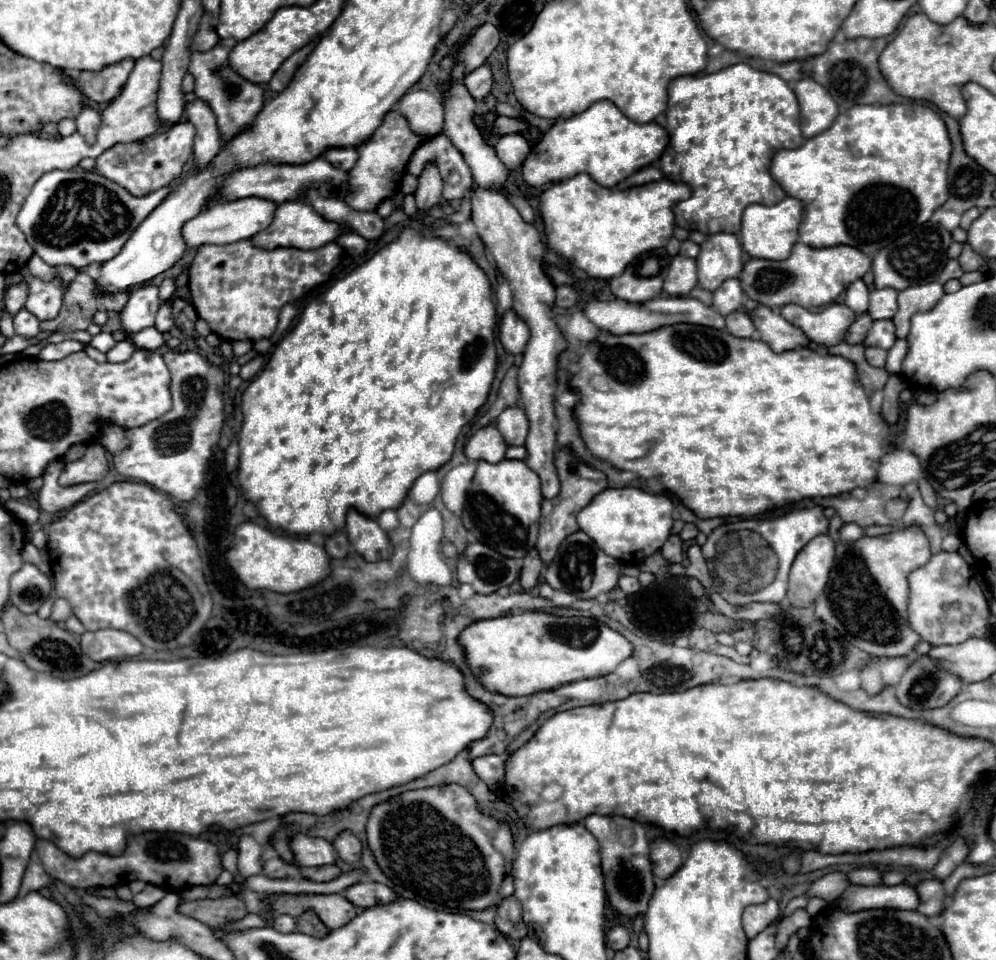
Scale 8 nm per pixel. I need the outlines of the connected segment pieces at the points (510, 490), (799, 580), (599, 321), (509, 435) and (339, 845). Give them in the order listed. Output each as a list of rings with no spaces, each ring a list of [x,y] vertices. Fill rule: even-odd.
[[[502,460],[498,464],[478,462],[466,500],[466,526],[478,542],[488,544],[502,556],[524,558],[538,540],[542,500],[540,478],[522,460]]]
[[[824,534],[810,540],[796,556],[790,570],[788,604],[796,608],[810,606],[824,590],[834,564],[834,540]]]
[[[682,296],[682,298],[652,298],[648,302],[626,302],[626,300],[610,300],[610,302],[600,302],[600,300],[590,300],[584,306],[584,314],[604,332],[612,334],[628,334],[628,332],[650,332],[660,328],[660,324],[678,324],[678,322],[688,322],[688,324],[700,324],[700,326],[710,326],[710,328],[724,328],[724,318],[710,306],[702,304],[700,300]]]
[[[506,408],[498,416],[496,428],[508,446],[524,446],[524,440],[528,436],[528,418],[522,408]]]
[[[342,832],[338,838],[336,838],[336,844],[334,844],[340,860],[348,862],[348,864],[354,864],[360,860],[360,854],[362,854],[362,844],[360,840],[352,834],[352,832]]]

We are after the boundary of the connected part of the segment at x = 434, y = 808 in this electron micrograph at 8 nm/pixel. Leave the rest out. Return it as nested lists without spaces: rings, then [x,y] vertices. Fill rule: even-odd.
[[[450,784],[444,791],[445,798],[438,796],[438,788],[412,790],[372,808],[366,824],[368,846],[394,884],[414,890],[442,908],[484,910],[498,902],[496,894],[506,874],[504,858],[508,864],[512,858],[510,826],[484,816],[464,786]]]

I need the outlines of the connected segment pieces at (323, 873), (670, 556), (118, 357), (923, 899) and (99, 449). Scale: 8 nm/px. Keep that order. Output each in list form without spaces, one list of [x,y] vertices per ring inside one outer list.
[[[320,866],[320,868],[300,868],[302,876],[314,880],[314,882],[330,882],[342,874],[338,866]]]
[[[670,536],[660,552],[668,562],[682,562],[682,540],[678,536]]]
[[[122,340],[106,356],[108,356],[108,362],[124,362],[134,354],[134,350],[136,350],[136,346],[130,340]]]
[[[924,880],[916,886],[920,892],[920,912],[924,916],[940,916],[946,908],[946,892],[940,880]]]
[[[90,444],[86,454],[64,466],[60,474],[60,484],[62,486],[74,486],[74,484],[84,484],[84,482],[98,482],[108,474],[108,458],[106,450],[102,444]]]

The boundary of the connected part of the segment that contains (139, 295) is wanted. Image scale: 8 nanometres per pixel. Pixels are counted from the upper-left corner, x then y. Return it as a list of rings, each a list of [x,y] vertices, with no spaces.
[[[146,284],[146,286],[134,288],[130,292],[130,298],[124,310],[120,312],[120,322],[128,334],[136,334],[148,326],[154,326],[158,308],[160,308],[158,286]]]

